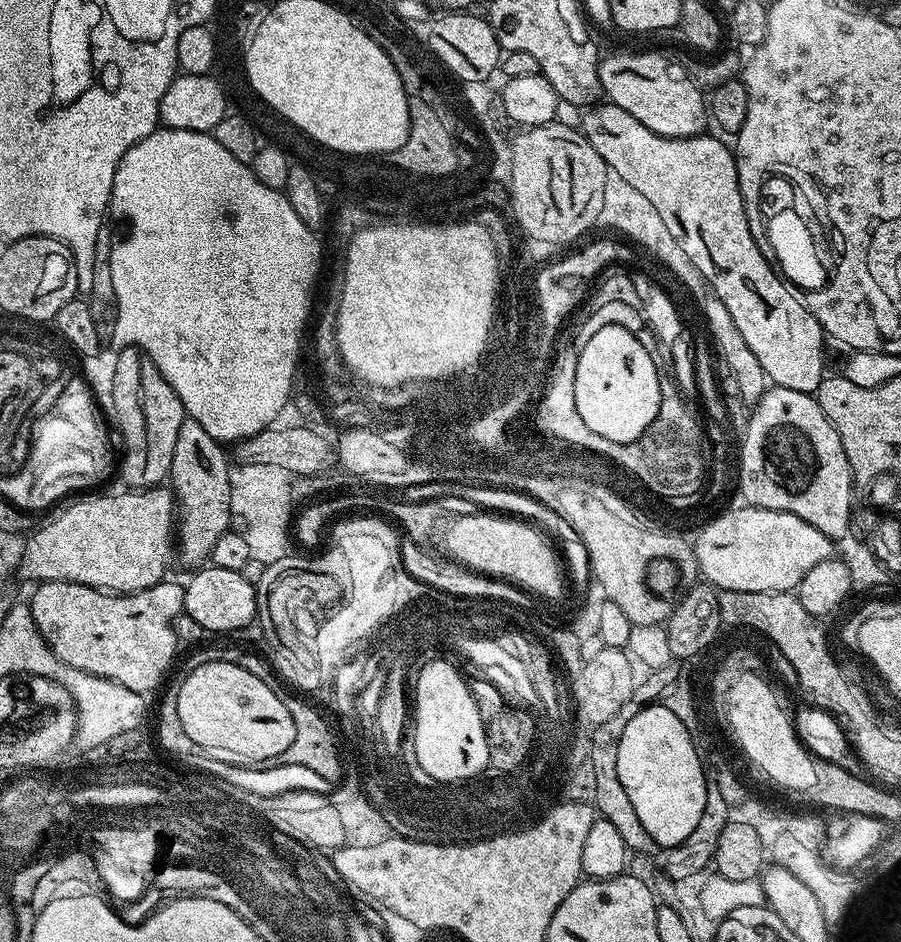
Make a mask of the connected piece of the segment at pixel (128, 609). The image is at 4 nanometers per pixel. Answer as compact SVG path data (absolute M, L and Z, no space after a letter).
M171 578L165 579L163 582L150 586L141 592L125 592L117 594L114 592L105 592L98 588L91 588L85 584L78 582L40 582L35 585L36 588L32 592L32 600L30 599L30 607L32 610L32 617L36 623L36 629L42 634L42 638L50 646L50 650L58 657L64 664L69 664L72 668L82 670L86 674L94 674L101 676L107 680L112 680L116 684L126 686L126 690L134 690L141 694L152 692L160 684L160 679L164 675L169 675L168 667L172 664L172 659L176 656L176 647L178 641L176 639L176 629L174 627L177 616L184 612L184 584L178 582L175 584Z

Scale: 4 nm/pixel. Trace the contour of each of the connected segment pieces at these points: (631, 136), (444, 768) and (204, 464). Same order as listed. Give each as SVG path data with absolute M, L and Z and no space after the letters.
M601 102L583 113L584 137L598 150L609 169L620 179L621 185L629 184L638 194L649 200L675 241L686 250L687 257L701 271L711 295L721 300L730 312L738 331L746 340L746 346L761 363L767 379L775 387L789 388L809 394L815 393L826 375L824 369L824 340L826 333L803 299L786 283L783 275L770 263L769 257L758 250L754 234L750 234L750 222L746 218L744 199L736 177L736 157L733 149L712 136L659 136L654 130L642 126L638 118L626 114L616 104Z
M432 664L432 668L424 671L424 680L414 680L414 690L416 727L412 734L418 746L418 758L426 771L452 782L476 778L471 776L489 767L488 747L482 718L468 689L468 681L457 680L457 670L451 672L444 664Z
M184 419L178 429L178 442L174 442L170 488L178 505L178 556L188 564L196 564L192 566L203 565L211 557L214 542L232 524L229 469L225 445L210 438L198 421Z

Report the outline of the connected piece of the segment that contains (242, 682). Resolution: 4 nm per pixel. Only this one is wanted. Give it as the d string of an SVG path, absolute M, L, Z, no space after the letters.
M210 662L185 675L178 690L177 708L182 730L194 738L200 750L217 748L217 753L244 762L272 762L294 742L294 718L290 718L280 692L262 678L254 678L250 670L230 662Z

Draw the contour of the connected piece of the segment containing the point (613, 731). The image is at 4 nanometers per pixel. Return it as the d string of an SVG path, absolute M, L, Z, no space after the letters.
M672 661L665 667L653 669L648 678L642 683L635 685L633 695L627 702L622 704L620 710L608 719L608 721L597 725L591 732L590 736L590 751L588 759L592 761L594 765L594 773L596 777L596 794L593 800L593 805L597 813L605 820L613 822L619 826L620 832L624 833L625 840L629 841L629 847L640 853L648 856L648 858L654 858L660 852L661 846L658 842L651 838L650 834L646 832L644 828L641 828L639 824L632 823L629 815L620 817L620 804L622 808L622 799L624 795L624 787L621 780L618 778L618 744L621 741L622 733L626 730L626 725L630 722L630 719L634 718L635 714L638 714L643 707L653 703L656 699L662 698L669 690L672 689L672 685L677 679L677 676L681 670L681 665L677 661Z

